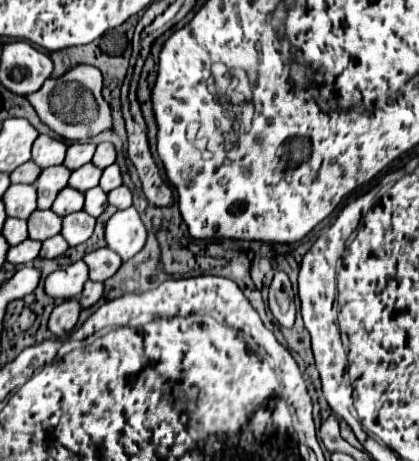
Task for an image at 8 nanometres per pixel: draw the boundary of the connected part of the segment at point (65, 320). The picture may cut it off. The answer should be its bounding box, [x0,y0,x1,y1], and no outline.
[48,298,80,338]

